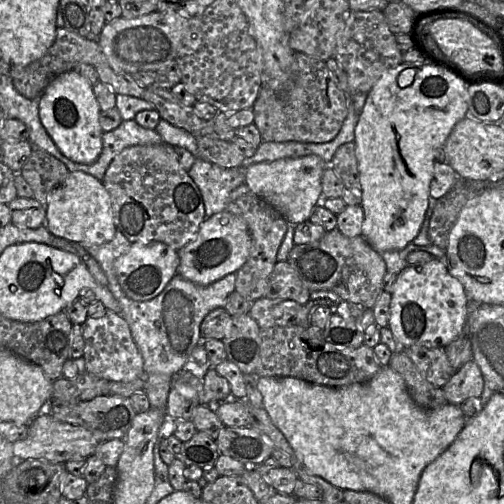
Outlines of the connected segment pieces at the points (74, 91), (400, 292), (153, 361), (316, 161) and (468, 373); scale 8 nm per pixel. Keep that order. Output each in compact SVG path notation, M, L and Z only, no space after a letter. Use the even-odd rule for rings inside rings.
M75 70L65 72L46 87L38 99L41 124L60 152L76 163L91 164L102 152L101 109L89 81Z
M445 257L408 265L397 274L390 293L388 327L404 346L446 347L460 334L467 321L469 299L463 284L449 273Z
M116 230L114 238L108 243L81 246L97 260L105 272L108 288L119 303L120 315L127 321L142 354L145 371L144 392L151 407L166 413L173 376L182 371L192 351L201 342L201 323L205 316L214 309L224 308L228 296L235 290L236 273L230 273L207 286L195 284L177 273L159 295L148 301L136 301L125 294L115 271L115 261L130 249L131 242Z
M317 155L255 163L246 169L245 184L276 209L288 223L297 225L309 220L313 208L318 204L322 194L322 175L327 166Z
M471 360L457 369L442 389L448 402L460 405L468 398L480 397L483 387L480 368Z

